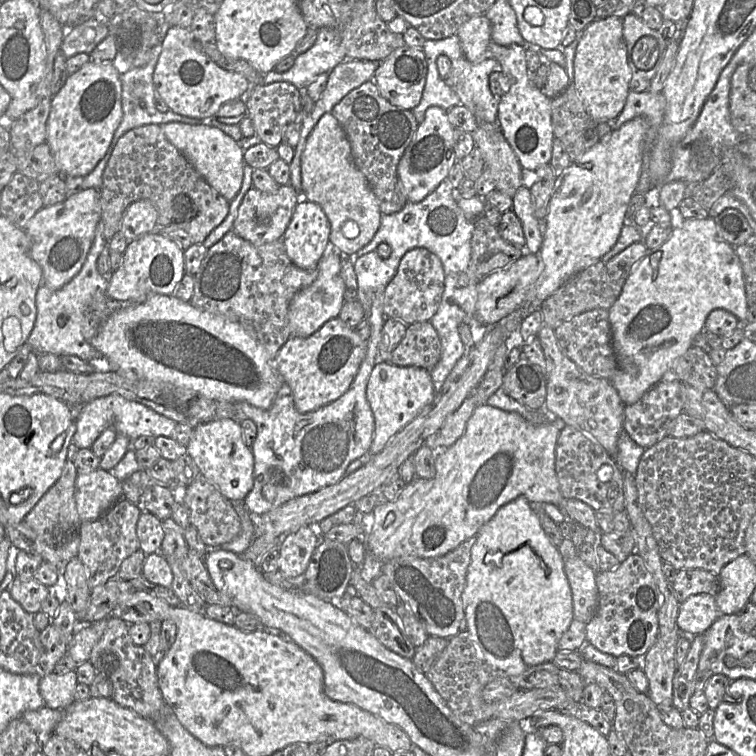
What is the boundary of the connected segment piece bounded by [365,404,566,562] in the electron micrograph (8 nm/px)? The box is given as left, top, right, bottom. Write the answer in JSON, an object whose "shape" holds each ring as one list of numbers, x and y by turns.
{"shape":[[487,404,477,405,472,416,467,421,464,434,452,446,438,453,435,459,434,477,431,479,416,478,411,484,406,486,404,491,395,501,384,502,374,508,373,526,370,533,365,536,365,546,367,551,371,552,381,562,402,556,415,556,419,558,441,557,457,548,462,542,476,536,481,527,488,522,502,506,510,503,520,496,526,497,530,502,539,504,550,503,558,508,561,508,563,497,560,493,559,483,555,471,555,448,560,431,565,426,566,424,561,419,556,417,553,417,552,421,535,425,528,422,516,412,503,411]]}

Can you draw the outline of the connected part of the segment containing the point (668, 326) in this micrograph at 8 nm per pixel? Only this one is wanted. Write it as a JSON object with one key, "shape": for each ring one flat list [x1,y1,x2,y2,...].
{"shape":[[685,219,681,227,673,229,669,239,648,253,634,267,615,303,608,310,612,330,612,347,617,370,610,379,625,405,639,401,662,379,670,376,676,359,690,347,693,338,704,331,710,312,723,309,734,314,741,324,746,323,749,310,741,262,735,249,717,234,715,219]]}

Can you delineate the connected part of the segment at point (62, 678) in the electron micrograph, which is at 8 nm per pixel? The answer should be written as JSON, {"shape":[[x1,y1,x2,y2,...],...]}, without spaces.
{"shape":[[75,671,63,674,52,672,42,676,39,690,48,708,65,710,76,701,75,690,77,684,77,674]]}

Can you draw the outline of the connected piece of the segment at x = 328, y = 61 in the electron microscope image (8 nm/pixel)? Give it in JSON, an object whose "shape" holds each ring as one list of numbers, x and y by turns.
{"shape":[[320,28,315,44,299,54,289,70,280,73,273,69,263,75,262,83,288,82,298,90,305,90,319,75,329,73,346,59,339,32,333,28]]}

